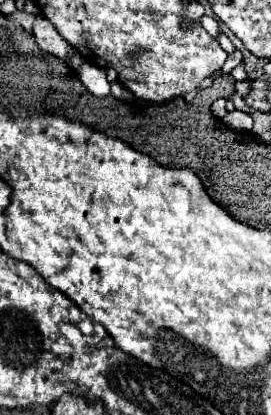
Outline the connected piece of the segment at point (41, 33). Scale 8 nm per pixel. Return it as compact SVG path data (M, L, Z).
M36 19L34 21L34 37L36 37L36 43L44 51L48 51L48 53L52 53L52 55L56 55L56 57L60 57L64 61L68 59L68 51L72 47L68 45L68 41L64 41L60 37L60 33L50 25L48 19Z

